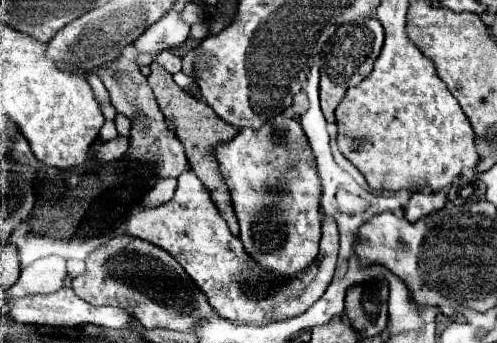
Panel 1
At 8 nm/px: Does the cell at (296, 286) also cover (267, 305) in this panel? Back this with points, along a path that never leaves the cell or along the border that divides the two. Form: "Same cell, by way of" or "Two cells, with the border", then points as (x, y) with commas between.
Same cell, by way of (280, 294)

